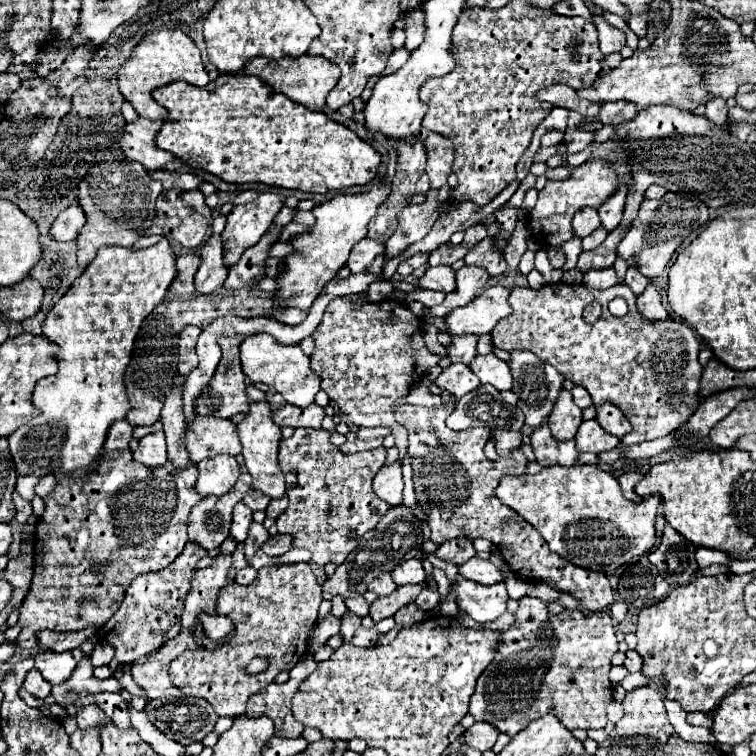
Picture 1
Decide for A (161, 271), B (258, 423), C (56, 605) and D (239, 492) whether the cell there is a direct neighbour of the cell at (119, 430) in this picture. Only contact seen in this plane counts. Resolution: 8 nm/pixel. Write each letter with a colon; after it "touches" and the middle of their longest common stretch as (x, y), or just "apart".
A: touches (108, 430)
B: apart
C: touches (115, 449)
D: apart

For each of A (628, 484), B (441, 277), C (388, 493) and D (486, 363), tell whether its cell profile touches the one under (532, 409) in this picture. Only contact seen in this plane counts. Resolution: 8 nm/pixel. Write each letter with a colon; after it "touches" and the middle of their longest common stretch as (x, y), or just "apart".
A: apart
B: apart
C: apart
D: touches (511, 375)

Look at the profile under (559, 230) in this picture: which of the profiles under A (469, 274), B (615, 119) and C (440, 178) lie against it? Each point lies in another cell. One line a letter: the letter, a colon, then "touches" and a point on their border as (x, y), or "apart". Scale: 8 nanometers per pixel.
A: apart
B: apart
C: apart

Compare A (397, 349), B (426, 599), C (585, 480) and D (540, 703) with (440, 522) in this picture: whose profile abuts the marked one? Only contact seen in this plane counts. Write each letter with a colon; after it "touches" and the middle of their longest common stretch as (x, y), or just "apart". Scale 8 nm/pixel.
A: touches (403, 427)
B: apart
C: touches (537, 530)
D: touches (591, 612)

